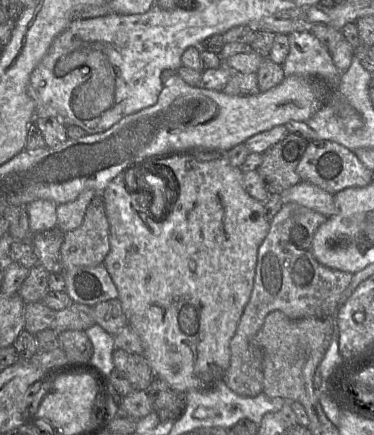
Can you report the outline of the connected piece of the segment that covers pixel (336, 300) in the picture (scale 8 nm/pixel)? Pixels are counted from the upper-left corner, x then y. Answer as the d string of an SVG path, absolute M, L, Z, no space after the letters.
M284 203L270 223L270 229L259 246L254 285L236 332L230 341L230 363L222 381L242 397L256 397L263 390L263 350L255 344L255 335L263 326L265 317L279 310L292 319L334 317L340 307L340 297L349 286L353 273L331 269L319 263L312 254L312 240L318 227L328 217L297 203Z

